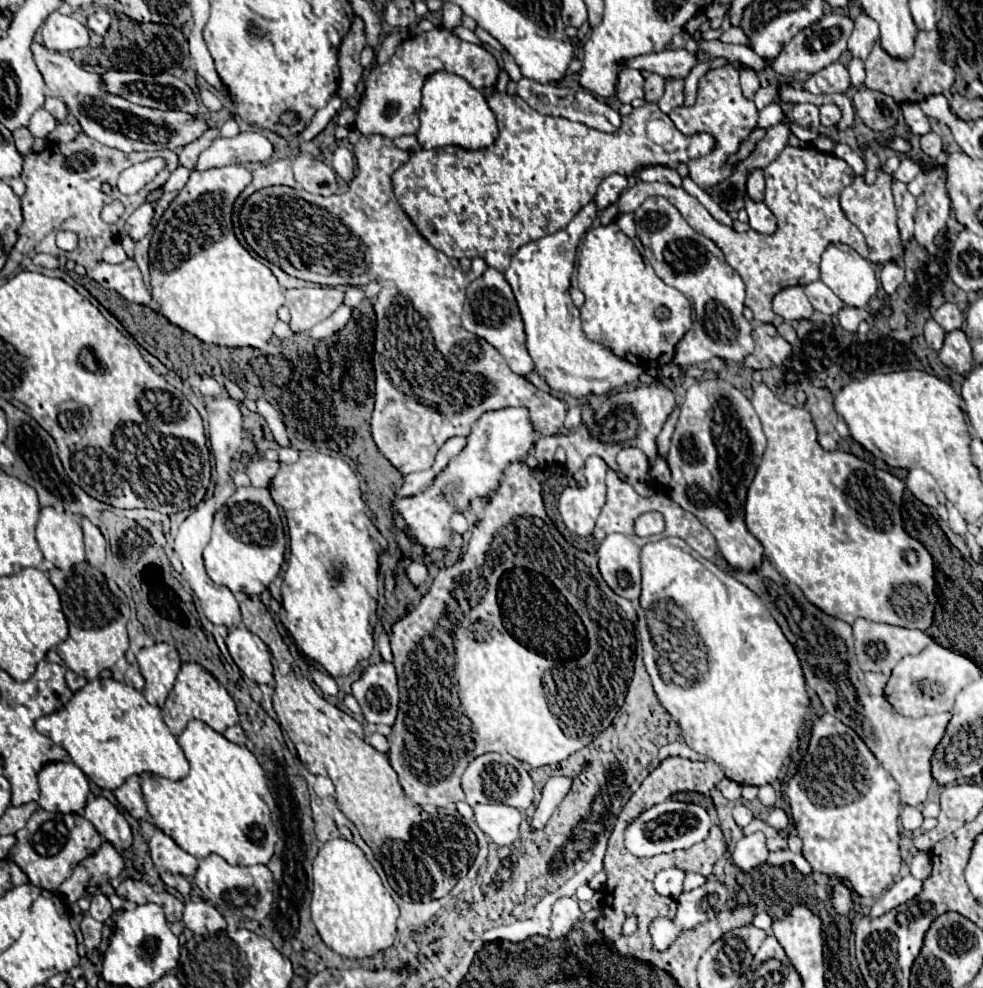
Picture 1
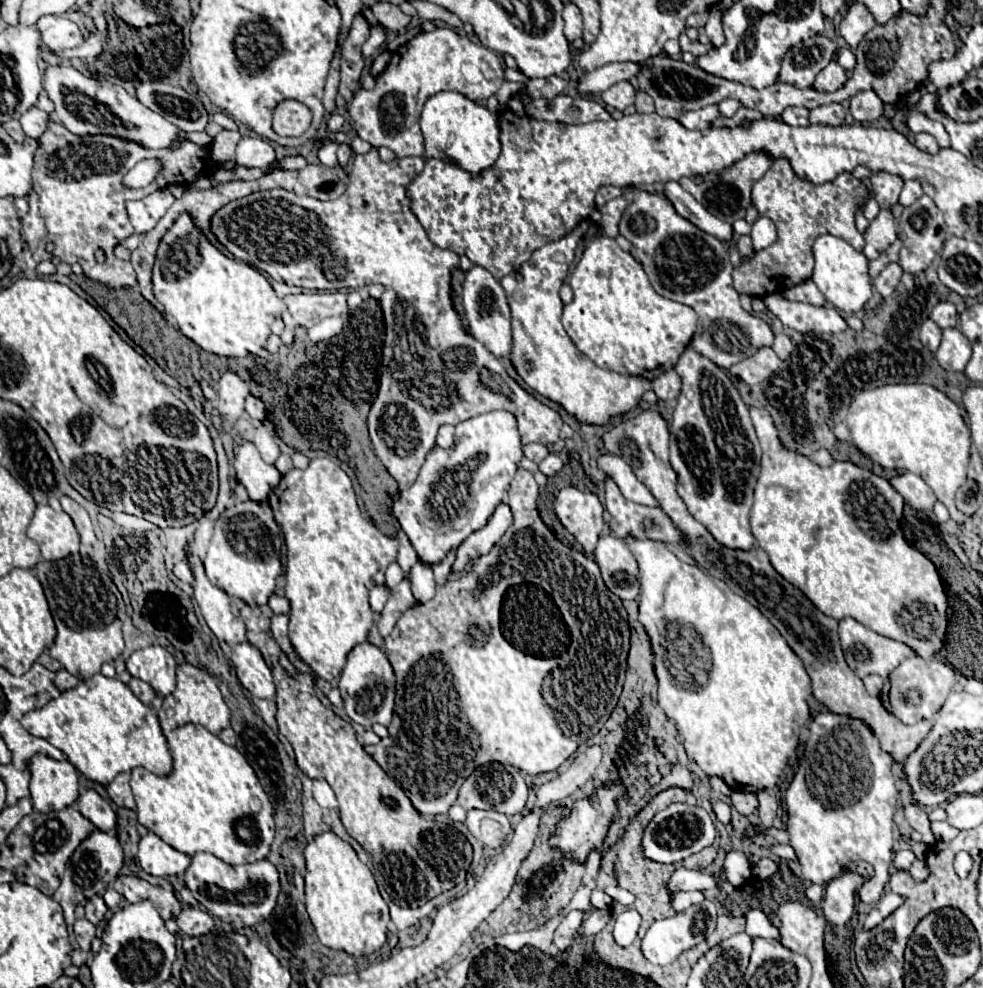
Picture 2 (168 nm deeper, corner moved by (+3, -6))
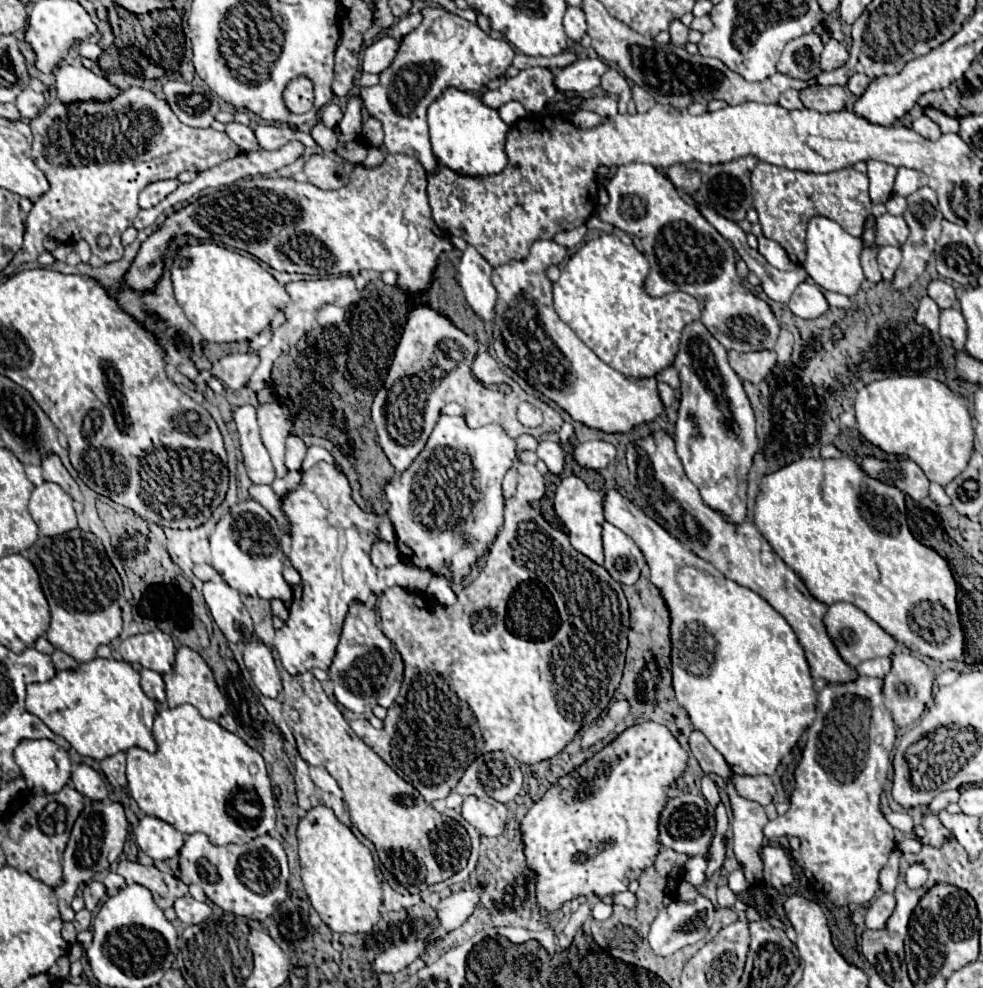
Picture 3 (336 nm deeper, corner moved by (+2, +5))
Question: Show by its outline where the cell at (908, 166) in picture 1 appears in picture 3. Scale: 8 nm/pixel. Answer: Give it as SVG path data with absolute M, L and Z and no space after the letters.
M868 162L868 180L870 180L870 200L874 204L886 202L892 196L892 186L894 186L894 172L896 168L886 164L886 162Z

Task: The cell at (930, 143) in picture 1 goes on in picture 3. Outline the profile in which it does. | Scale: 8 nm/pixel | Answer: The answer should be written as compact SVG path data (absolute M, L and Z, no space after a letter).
M922 114L918 120L912 122L912 130L916 130L920 136L924 136L924 138L928 138L928 140L938 140L938 138L942 136L938 124L932 122L926 114Z

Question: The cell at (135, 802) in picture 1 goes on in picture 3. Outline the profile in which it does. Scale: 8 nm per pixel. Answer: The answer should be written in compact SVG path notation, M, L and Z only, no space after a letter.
M118 752L114 756L100 760L100 768L114 788L118 788L118 786L126 788L126 772L124 772L126 770L126 754L124 752Z

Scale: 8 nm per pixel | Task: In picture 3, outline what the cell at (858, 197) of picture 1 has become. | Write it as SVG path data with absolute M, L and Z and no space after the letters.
M884 214L876 218L876 242L880 246L902 246L910 234L910 228L902 216Z

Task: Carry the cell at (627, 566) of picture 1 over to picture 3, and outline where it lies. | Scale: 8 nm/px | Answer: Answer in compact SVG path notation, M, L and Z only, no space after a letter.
M610 522L602 524L602 540L606 554L604 568L608 574L622 584L636 584L640 576L642 552L634 540Z

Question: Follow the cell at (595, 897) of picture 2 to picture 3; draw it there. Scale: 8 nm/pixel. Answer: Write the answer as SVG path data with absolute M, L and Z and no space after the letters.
M630 891L620 892L618 896L612 896L614 904L623 905L628 909L634 909L637 905L636 896Z

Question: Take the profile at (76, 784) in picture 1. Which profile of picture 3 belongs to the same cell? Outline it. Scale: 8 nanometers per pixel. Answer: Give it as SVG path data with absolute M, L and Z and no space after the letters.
M20 740L14 758L34 794L60 792L70 780L70 756L52 740Z

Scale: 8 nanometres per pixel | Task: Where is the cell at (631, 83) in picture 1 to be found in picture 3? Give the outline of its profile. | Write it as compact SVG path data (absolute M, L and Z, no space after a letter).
M610 68L608 72L602 74L602 84L600 84L608 94L616 94L620 100L624 100L628 104L632 92L630 92L630 84L628 80L614 68Z

